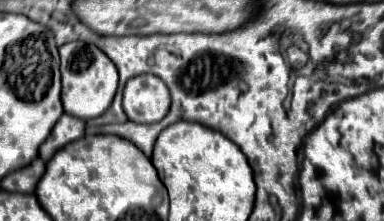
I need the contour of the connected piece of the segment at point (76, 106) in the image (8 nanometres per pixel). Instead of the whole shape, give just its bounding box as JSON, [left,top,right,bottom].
[59,42,119,120]

